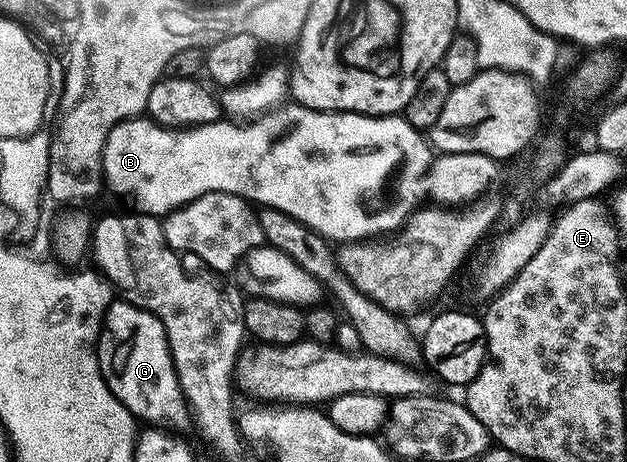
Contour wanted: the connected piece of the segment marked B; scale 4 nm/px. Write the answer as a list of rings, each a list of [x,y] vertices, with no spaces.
[[[286,105],[281,109],[268,111],[266,114],[257,116],[249,121],[239,123],[234,121],[201,123],[199,127],[187,127],[185,129],[162,127],[149,117],[125,119],[122,123],[117,123],[114,126],[112,133],[108,133],[106,144],[104,145],[104,153],[102,154],[102,174],[105,186],[109,190],[111,187],[118,195],[124,194],[125,191],[130,191],[130,199],[134,202],[133,210],[144,215],[165,217],[171,211],[196,201],[196,197],[200,197],[204,193],[216,193],[219,191],[220,193],[232,193],[241,199],[249,199],[251,204],[257,205],[259,208],[271,207],[272,209],[280,209],[285,215],[291,215],[293,219],[303,223],[305,227],[312,228],[317,235],[322,235],[328,240],[344,244],[370,241],[375,237],[386,237],[391,233],[397,232],[405,224],[406,220],[414,214],[419,204],[423,202],[422,194],[428,191],[424,180],[429,176],[435,158],[435,152],[432,150],[427,136],[419,128],[413,127],[401,114],[380,116],[357,115],[351,111],[313,111],[307,107]]]

